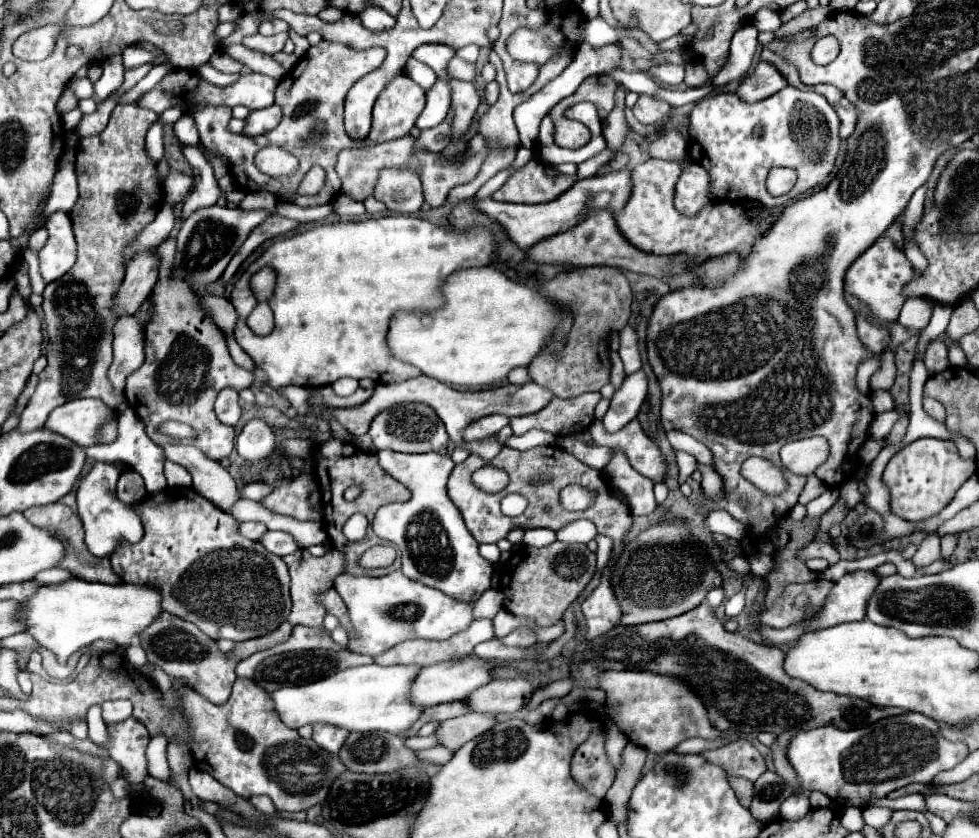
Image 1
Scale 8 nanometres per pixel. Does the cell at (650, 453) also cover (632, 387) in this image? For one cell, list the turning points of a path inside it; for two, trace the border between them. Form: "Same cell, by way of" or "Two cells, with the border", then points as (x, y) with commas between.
Two cells, with the border (602, 420), (607, 433), (617, 433), (627, 423), (636, 418)

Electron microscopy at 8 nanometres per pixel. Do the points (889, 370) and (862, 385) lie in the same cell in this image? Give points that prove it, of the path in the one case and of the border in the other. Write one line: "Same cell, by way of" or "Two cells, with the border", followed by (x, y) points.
Two cells, with the border (870, 392), (870, 380), (871, 377), (879, 370), (879, 367), (881, 365), (881, 354)

